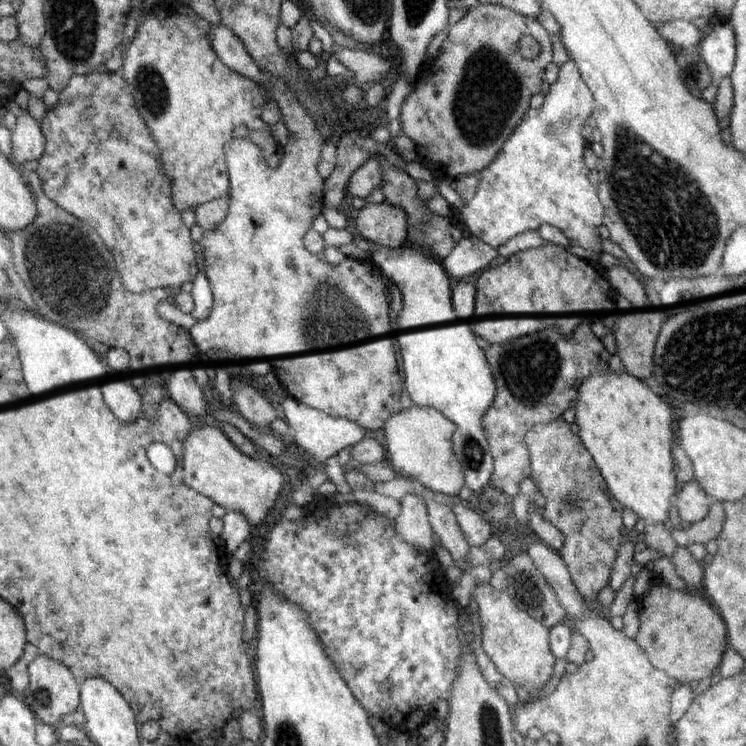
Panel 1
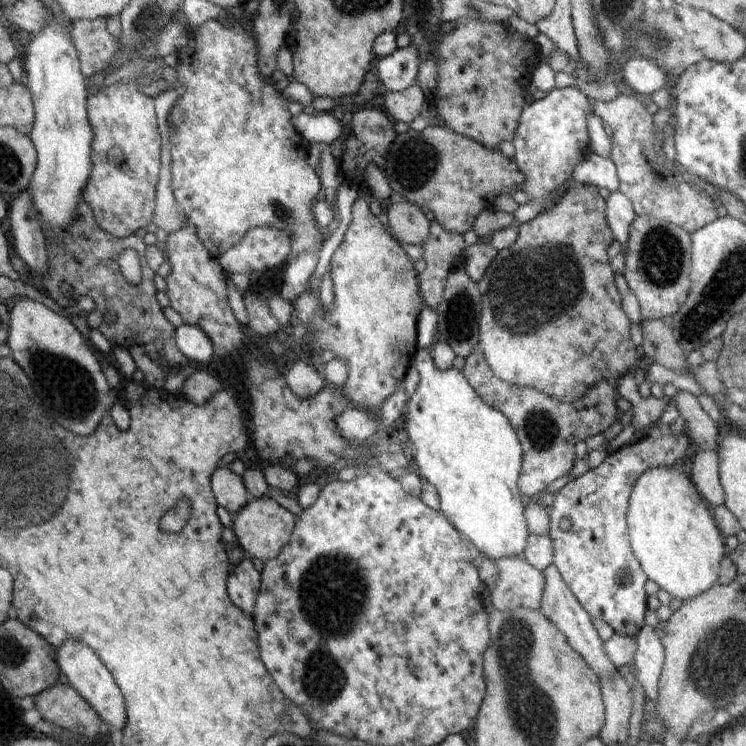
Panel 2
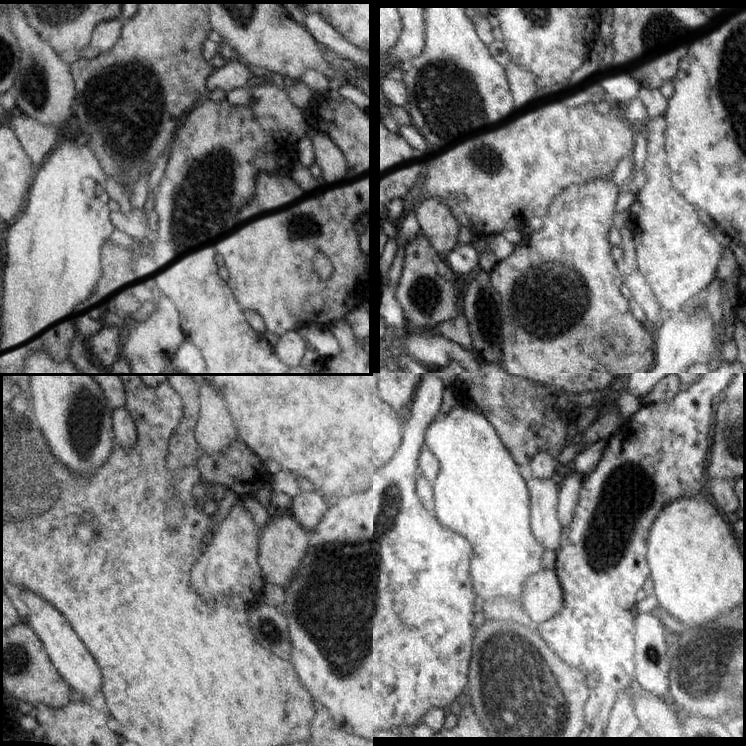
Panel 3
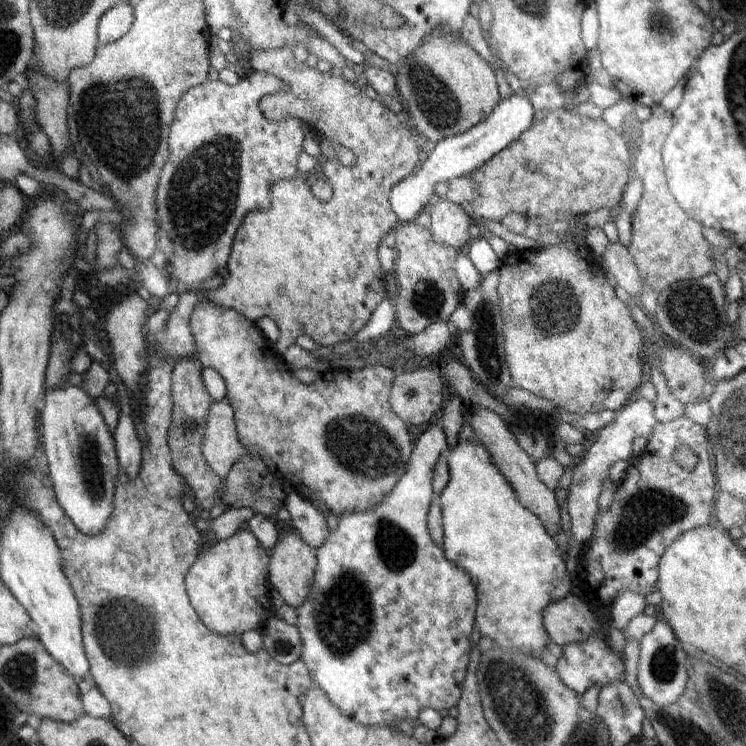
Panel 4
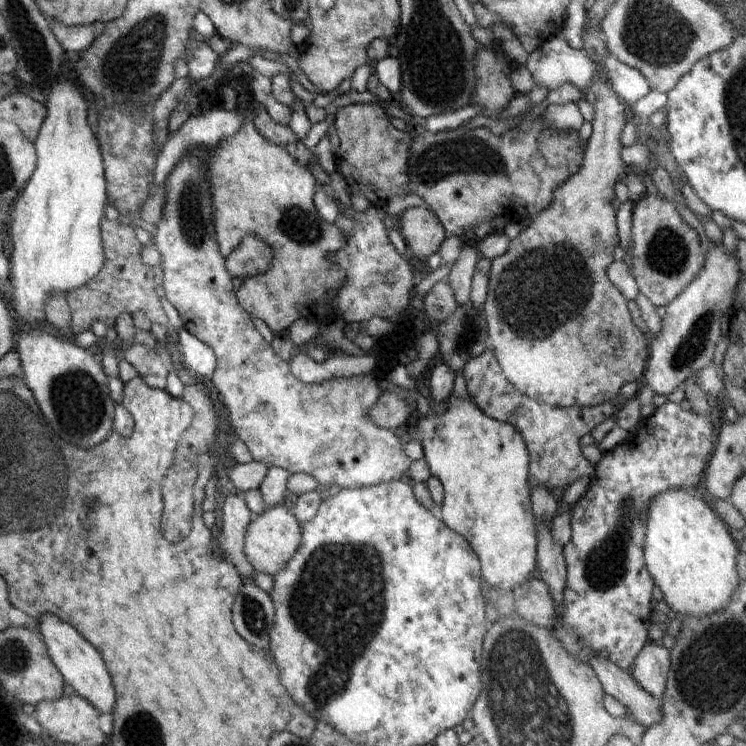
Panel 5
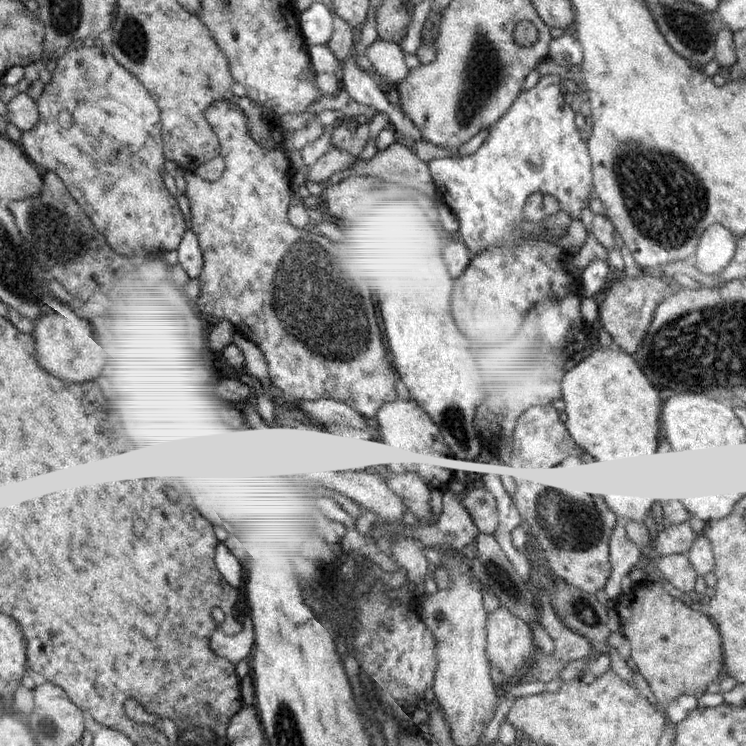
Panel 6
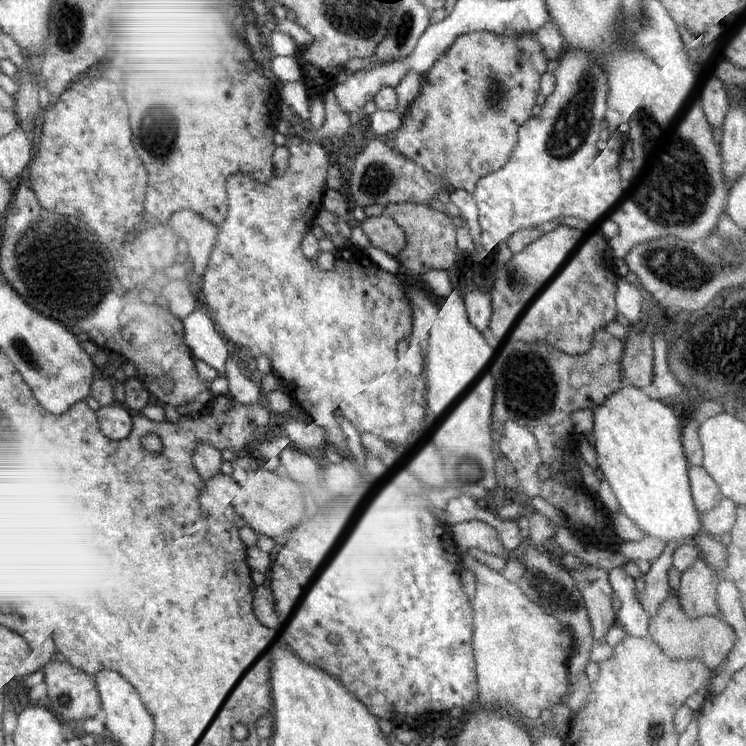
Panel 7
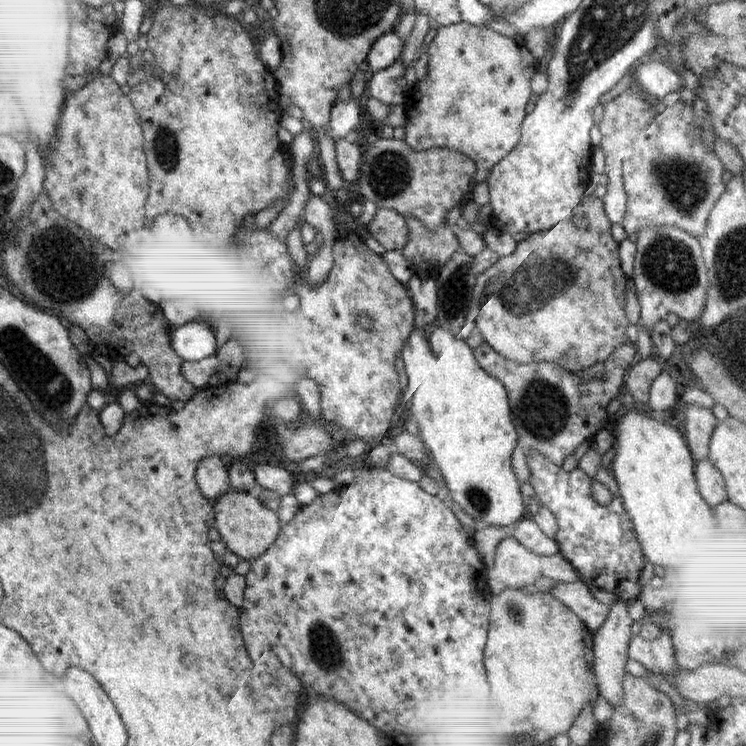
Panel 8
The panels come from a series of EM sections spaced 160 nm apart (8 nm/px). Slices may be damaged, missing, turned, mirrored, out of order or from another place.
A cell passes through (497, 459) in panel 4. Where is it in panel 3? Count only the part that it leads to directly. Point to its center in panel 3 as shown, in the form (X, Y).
(544, 492)

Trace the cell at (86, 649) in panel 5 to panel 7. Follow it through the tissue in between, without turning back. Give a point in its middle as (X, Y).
(127, 722)

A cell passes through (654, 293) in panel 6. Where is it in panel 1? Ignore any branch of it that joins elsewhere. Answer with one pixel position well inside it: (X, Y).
(636, 330)

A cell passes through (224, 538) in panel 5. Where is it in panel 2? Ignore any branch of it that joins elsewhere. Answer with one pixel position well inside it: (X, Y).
(230, 491)

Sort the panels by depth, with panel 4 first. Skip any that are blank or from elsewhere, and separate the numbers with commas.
4, 3, 5, 2, 8, 7, 1, 6

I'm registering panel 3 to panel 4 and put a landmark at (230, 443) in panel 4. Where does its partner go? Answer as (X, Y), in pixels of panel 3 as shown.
(229, 437)

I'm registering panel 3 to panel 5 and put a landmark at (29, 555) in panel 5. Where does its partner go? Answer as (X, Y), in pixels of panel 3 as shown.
(28, 550)

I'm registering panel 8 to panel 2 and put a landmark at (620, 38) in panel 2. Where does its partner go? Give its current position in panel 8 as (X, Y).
(612, 48)

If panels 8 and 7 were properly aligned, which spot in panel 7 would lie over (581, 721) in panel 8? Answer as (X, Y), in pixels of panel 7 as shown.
(577, 717)

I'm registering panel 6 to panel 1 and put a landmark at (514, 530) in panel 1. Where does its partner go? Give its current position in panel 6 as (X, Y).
(508, 538)

